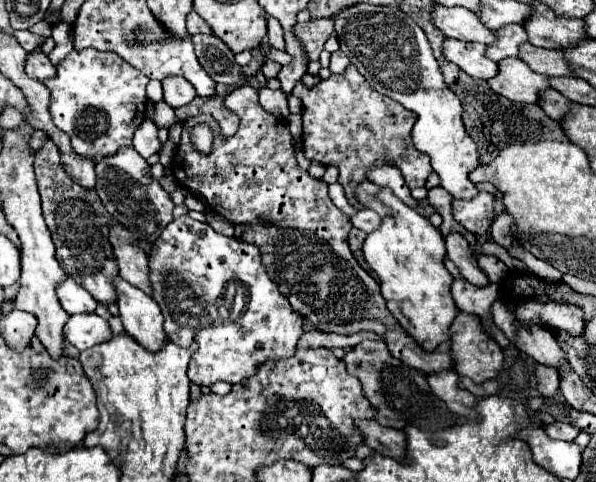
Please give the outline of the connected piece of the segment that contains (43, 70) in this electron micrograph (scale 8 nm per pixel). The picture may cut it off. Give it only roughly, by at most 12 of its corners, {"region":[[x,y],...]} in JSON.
{"region":[[42,52],[26,58],[28,76],[40,82],[50,80],[56,68]]}

